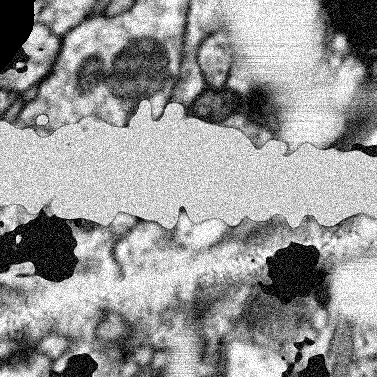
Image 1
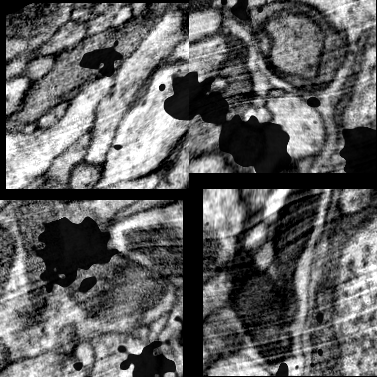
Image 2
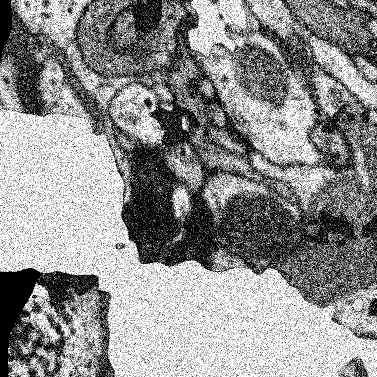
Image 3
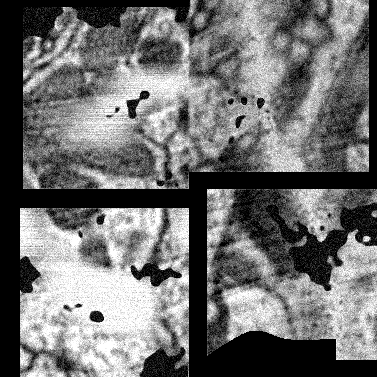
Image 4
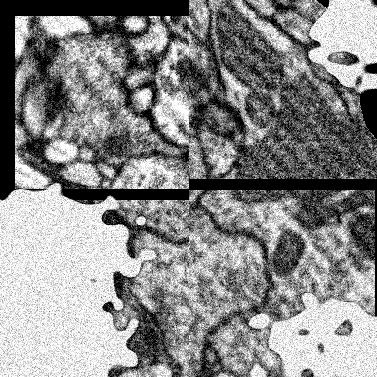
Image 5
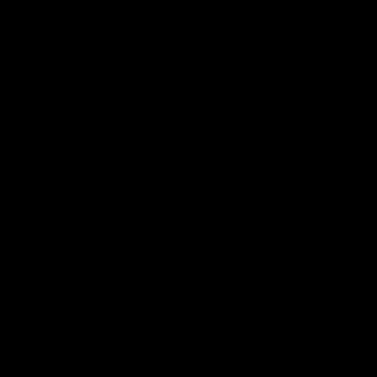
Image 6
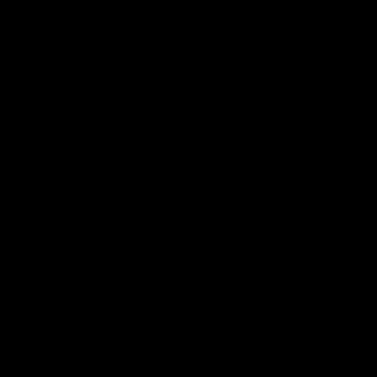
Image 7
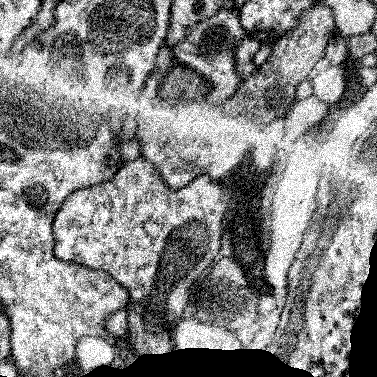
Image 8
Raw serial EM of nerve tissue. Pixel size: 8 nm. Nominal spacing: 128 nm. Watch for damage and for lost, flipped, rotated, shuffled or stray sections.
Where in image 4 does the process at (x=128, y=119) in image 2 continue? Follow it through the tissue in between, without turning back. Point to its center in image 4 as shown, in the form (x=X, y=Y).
(x=178, y=48)

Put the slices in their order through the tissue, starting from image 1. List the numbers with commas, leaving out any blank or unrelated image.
1, 8, 5, 4, 3, 2

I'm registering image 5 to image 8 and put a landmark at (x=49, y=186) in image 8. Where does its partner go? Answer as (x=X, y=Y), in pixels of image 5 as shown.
(x=282, y=229)

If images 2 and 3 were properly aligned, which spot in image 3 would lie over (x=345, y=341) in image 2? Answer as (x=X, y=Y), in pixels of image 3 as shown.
(x=97, y=316)

